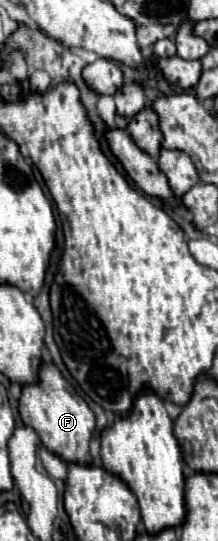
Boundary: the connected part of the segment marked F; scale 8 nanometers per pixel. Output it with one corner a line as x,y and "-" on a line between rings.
41,365
39,385
25,385
19,401
19,415
27,427
31,427
39,437
41,445
61,457
65,463
89,465
89,441
95,431
95,415
87,403
75,393
75,389
63,379
61,371
55,365

